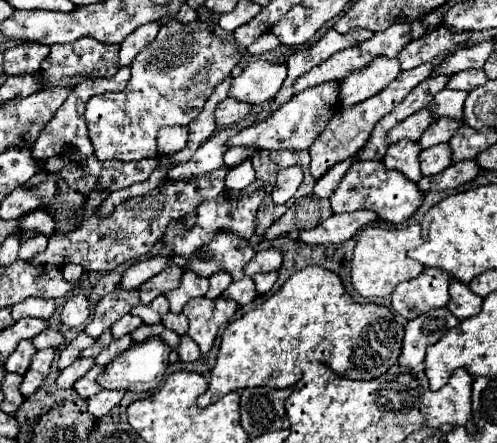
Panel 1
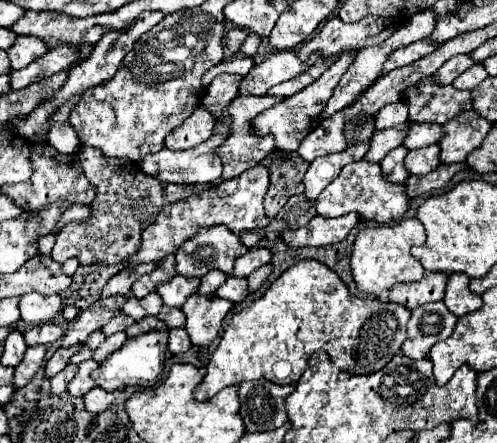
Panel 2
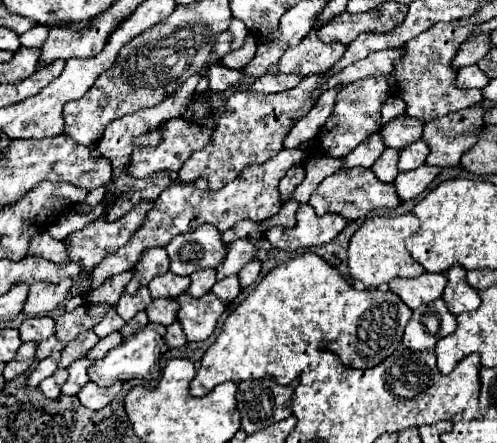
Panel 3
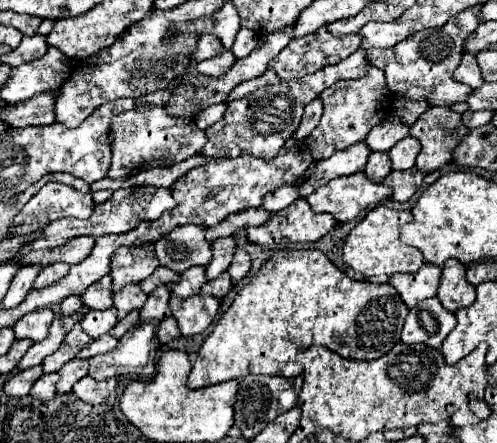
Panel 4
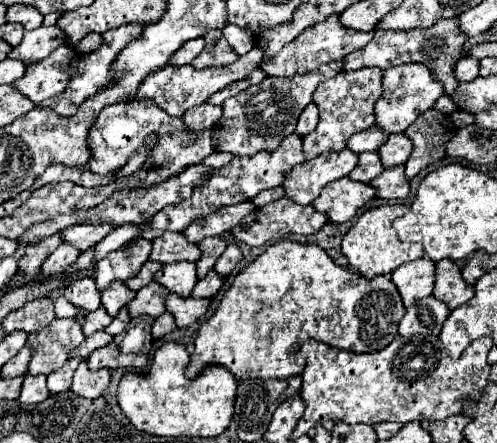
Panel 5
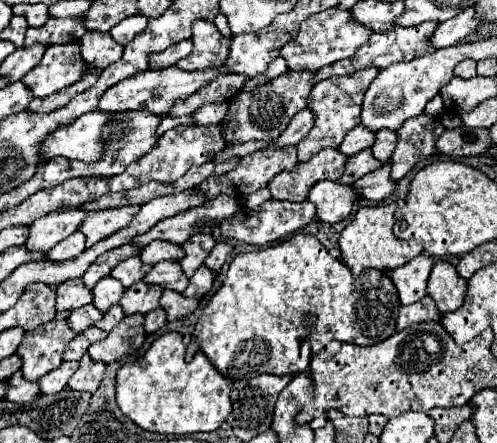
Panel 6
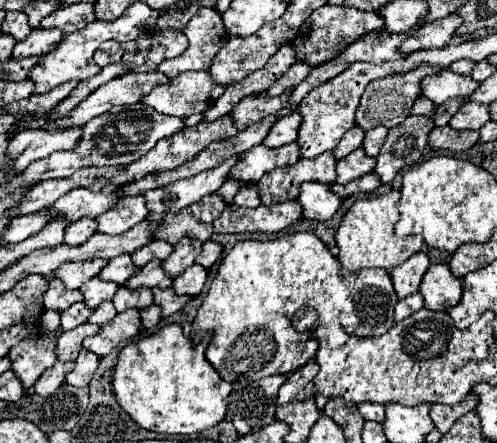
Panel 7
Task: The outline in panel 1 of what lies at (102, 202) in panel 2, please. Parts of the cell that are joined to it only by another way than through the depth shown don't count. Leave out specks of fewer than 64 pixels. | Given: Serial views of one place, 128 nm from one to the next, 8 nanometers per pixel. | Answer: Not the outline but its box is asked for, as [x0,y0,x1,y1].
[30,68,228,272]

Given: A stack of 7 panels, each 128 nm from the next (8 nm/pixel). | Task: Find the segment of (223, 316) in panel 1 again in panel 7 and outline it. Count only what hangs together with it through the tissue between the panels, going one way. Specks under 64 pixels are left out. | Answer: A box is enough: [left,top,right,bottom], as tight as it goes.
[154,288,190,316]

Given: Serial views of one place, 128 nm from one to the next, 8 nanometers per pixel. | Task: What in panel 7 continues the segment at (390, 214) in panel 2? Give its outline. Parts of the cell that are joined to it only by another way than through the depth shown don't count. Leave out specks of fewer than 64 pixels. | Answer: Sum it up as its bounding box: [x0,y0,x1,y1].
[296,182,342,222]

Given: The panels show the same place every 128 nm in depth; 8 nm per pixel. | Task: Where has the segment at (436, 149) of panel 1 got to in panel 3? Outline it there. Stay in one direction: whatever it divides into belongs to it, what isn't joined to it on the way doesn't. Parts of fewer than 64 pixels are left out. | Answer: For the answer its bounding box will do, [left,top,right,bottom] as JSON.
[398,140,428,172]

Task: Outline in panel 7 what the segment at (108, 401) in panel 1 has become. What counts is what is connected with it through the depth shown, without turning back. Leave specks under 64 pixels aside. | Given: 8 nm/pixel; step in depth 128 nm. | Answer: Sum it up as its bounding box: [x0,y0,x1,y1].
[66,348,98,386]

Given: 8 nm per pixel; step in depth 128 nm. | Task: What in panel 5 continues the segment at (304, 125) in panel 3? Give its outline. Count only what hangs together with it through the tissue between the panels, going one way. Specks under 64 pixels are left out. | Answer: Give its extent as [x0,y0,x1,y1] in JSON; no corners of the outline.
[296,102,318,138]

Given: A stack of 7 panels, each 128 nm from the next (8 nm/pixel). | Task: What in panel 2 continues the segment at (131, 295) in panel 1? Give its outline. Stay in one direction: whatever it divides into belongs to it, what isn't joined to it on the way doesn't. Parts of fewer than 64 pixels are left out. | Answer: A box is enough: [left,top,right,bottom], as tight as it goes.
[58,296,126,348]

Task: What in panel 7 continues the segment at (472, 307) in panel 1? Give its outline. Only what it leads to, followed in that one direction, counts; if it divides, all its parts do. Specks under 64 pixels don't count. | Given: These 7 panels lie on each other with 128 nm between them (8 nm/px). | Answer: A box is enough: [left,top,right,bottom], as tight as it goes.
[420,264,462,310]

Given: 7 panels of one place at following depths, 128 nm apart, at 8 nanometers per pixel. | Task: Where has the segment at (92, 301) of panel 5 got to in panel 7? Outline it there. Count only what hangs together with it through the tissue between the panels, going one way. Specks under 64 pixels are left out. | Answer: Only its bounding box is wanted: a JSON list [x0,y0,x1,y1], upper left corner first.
[44,278,82,312]

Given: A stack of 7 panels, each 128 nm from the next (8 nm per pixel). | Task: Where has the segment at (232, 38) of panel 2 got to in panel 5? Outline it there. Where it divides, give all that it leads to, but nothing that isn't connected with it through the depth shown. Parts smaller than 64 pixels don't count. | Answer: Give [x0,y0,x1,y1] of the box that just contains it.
[168,38,204,66]

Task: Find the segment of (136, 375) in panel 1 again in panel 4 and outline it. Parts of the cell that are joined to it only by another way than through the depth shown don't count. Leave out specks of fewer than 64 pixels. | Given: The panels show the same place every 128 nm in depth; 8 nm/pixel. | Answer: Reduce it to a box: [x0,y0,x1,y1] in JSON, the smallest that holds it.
[88,322,156,380]

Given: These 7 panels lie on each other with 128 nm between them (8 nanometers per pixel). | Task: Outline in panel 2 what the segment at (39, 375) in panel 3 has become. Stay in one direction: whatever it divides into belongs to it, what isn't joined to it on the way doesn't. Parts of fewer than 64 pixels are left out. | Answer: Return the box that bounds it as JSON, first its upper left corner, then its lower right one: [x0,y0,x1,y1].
[44,344,80,378]

